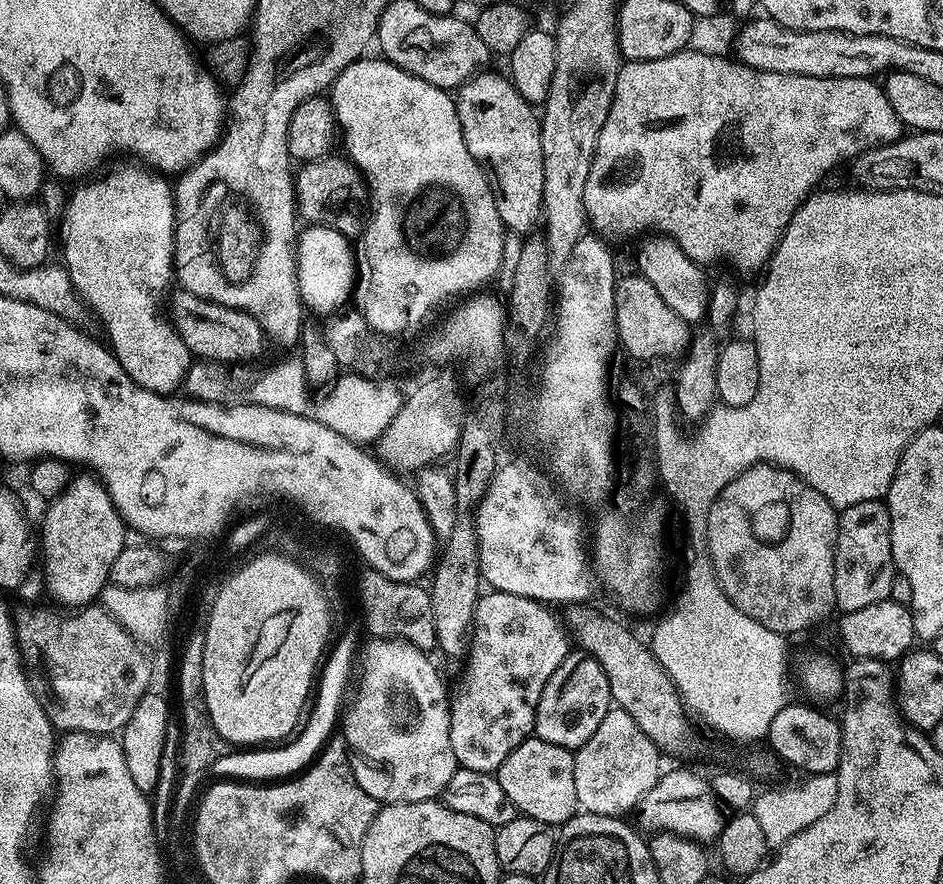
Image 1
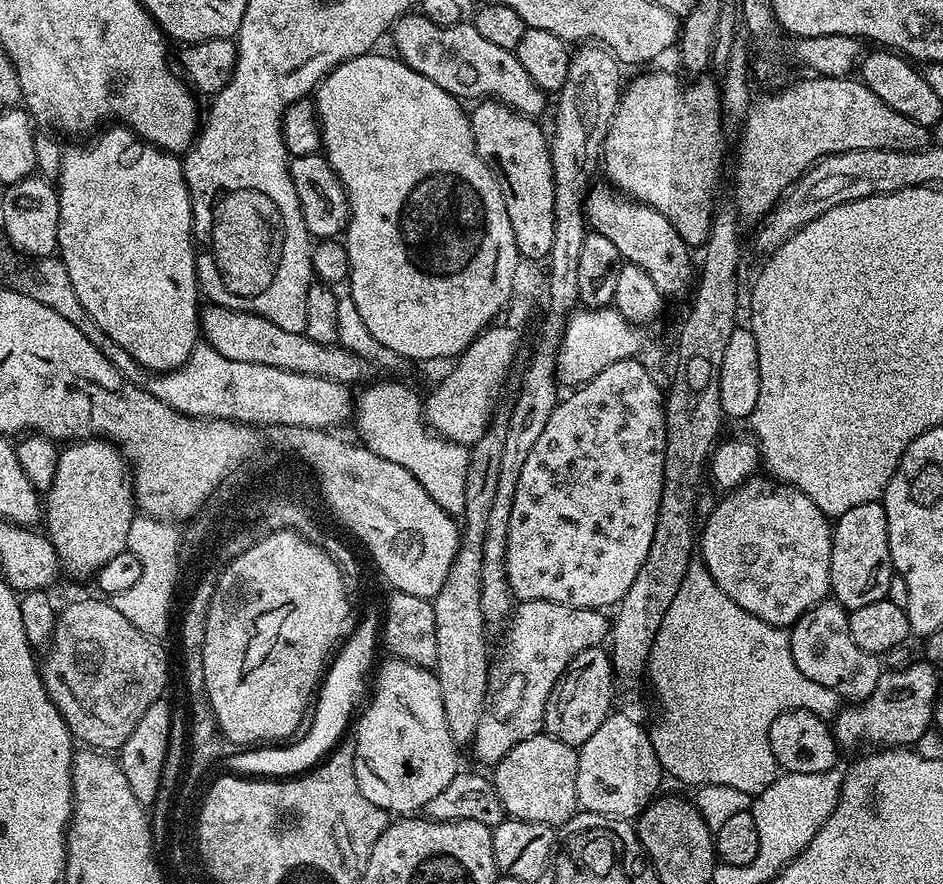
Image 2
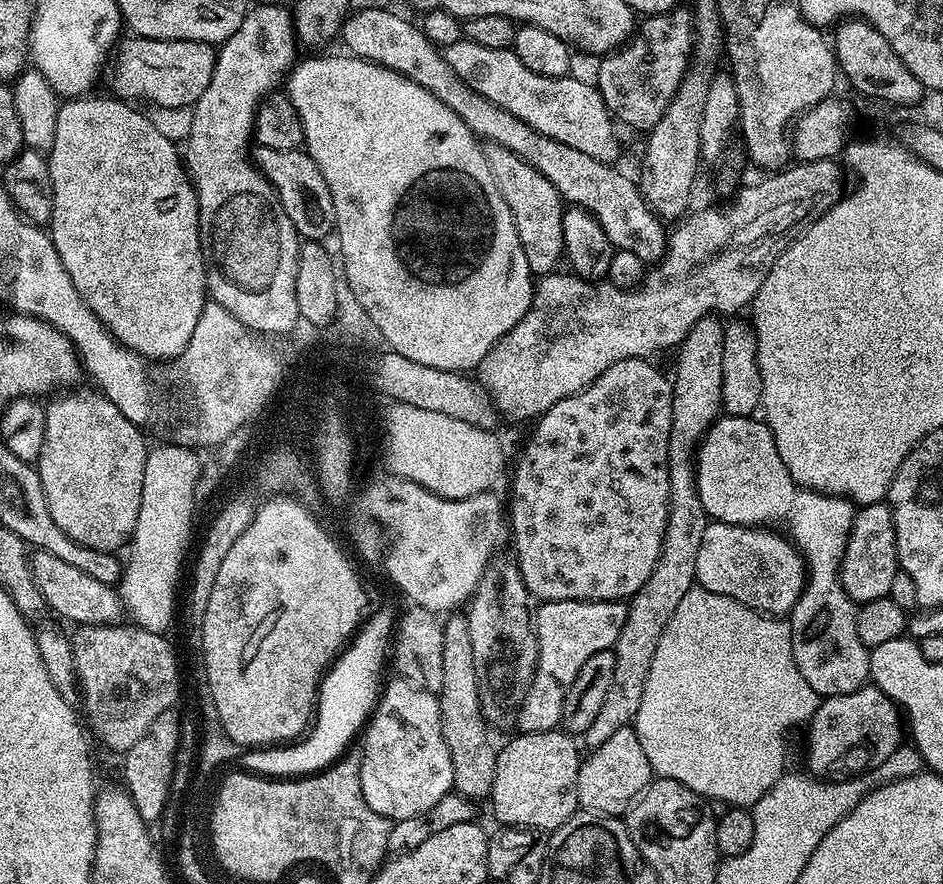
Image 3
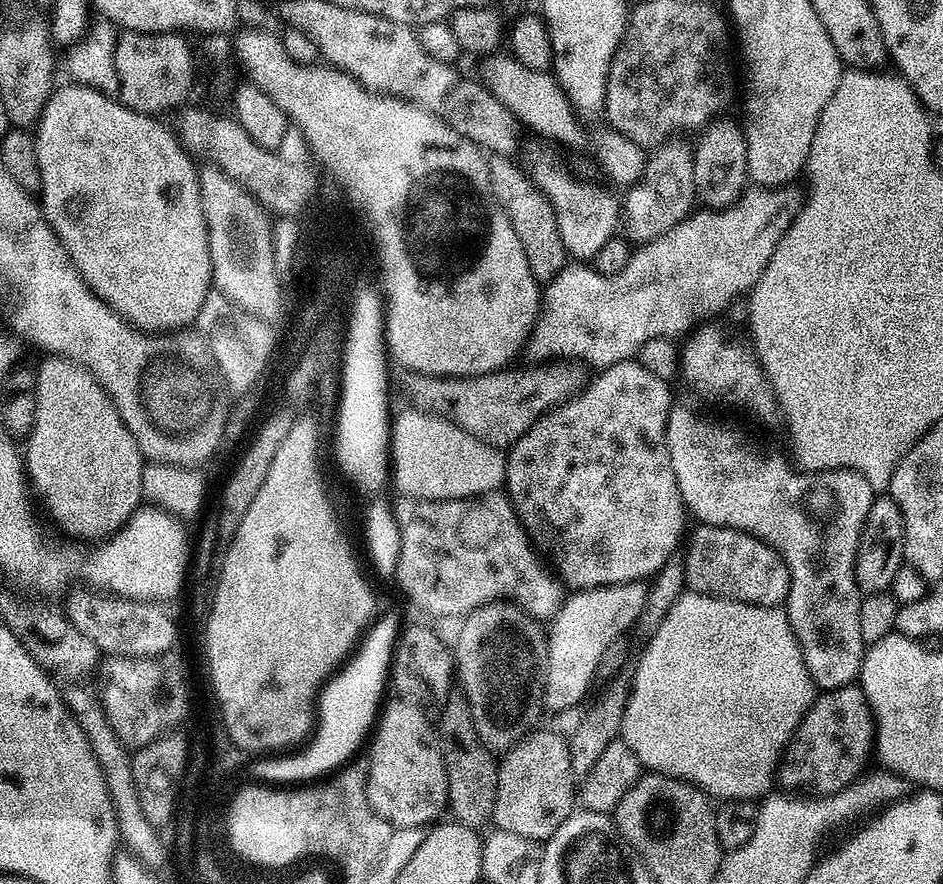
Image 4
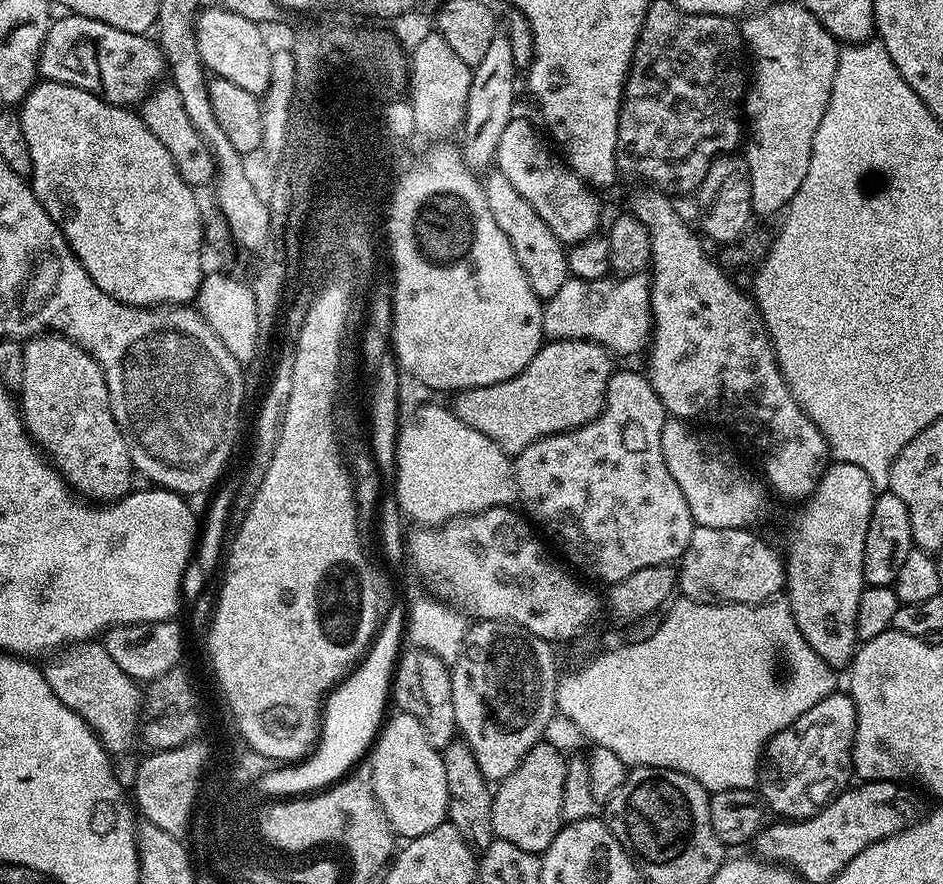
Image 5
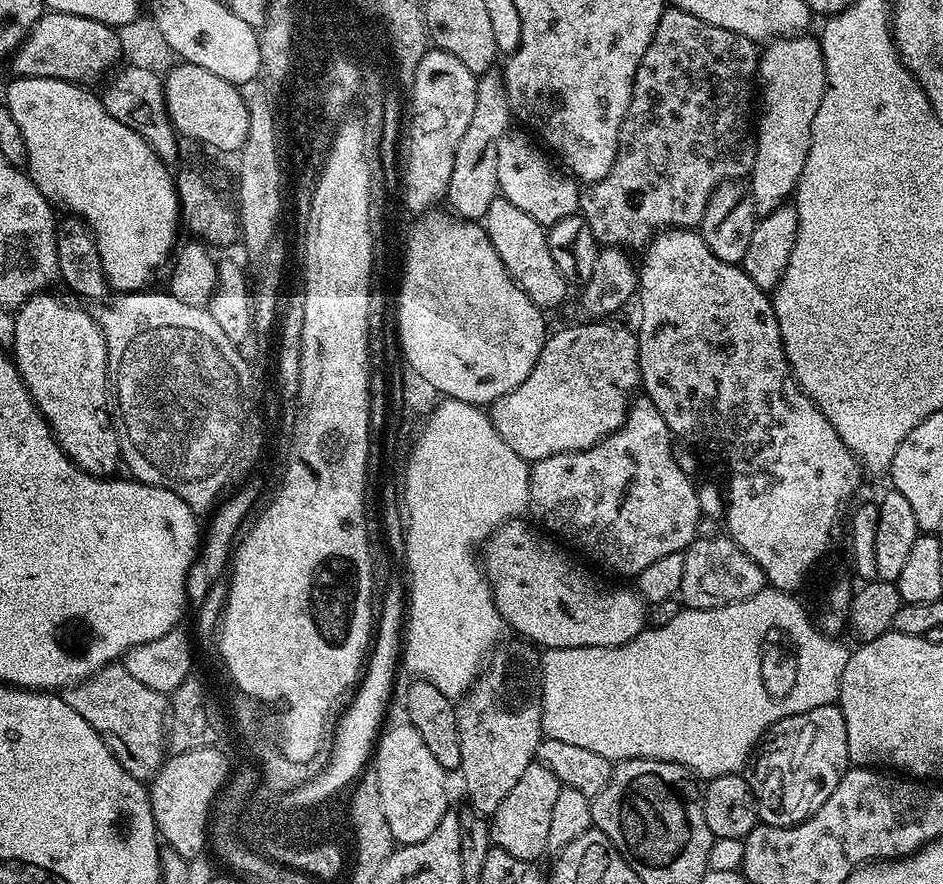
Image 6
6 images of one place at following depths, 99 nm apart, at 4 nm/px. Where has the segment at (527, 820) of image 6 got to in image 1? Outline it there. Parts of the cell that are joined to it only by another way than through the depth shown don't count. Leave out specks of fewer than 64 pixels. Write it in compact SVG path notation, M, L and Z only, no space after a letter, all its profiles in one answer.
M533 734L510 750L510 758L494 774L502 790L506 790L506 798L514 802L517 813L553 826L565 824L577 815L573 749L554 746L554 742L539 740Z

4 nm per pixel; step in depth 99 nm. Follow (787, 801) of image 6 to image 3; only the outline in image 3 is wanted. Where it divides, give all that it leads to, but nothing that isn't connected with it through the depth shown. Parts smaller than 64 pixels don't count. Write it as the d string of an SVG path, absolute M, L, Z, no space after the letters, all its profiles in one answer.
M869 682L863 688L838 694L837 696L823 697L818 710L811 720L807 721L808 728L808 768L807 771L817 778L835 780L837 778L851 778L863 776L872 768L882 766L894 750L898 750L902 743L902 712L894 701L875 684Z

